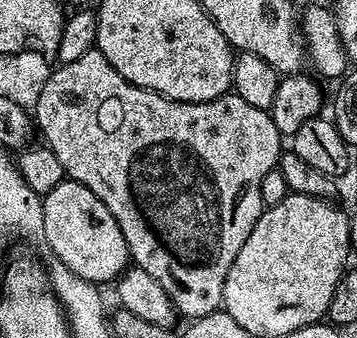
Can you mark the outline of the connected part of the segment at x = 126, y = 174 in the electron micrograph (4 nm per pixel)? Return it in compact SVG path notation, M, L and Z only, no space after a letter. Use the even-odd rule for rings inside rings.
M92 51L83 54L82 57L76 58L76 62L68 62L67 64L55 67L51 71L50 77L44 85L44 90L40 93L39 101L36 102L32 109L33 119L36 121L37 131L43 136L45 147L52 150L52 154L56 154L56 158L60 158L60 166L64 166L66 176L69 179L80 182L84 186L88 186L88 190L92 190L92 194L96 194L96 198L100 198L100 202L104 202L104 206L108 206L108 214L112 214L112 218L116 218L116 226L120 226L120 234L124 238L124 242L130 251L130 259L135 265L144 270L148 270L148 274L152 274L152 278L156 278L156 282L160 282L160 286L164 290L164 294L168 294L168 298L174 304L175 313L179 317L197 318L204 314L212 314L222 308L222 295L224 294L224 278L228 278L228 270L232 270L232 262L236 262L236 254L240 254L240 246L244 246L244 242L248 242L248 234L252 234L252 226L256 226L256 222L260 219L264 211L264 205L260 198L260 182L264 182L264 174L268 174L274 168L279 167L284 151L284 137L276 130L276 122L272 122L269 111L265 108L257 108L251 106L249 102L244 102L244 98L233 94L227 94L209 100L208 102L180 102L179 100L167 100L166 97L149 92L147 88L138 88L134 84L128 83L124 77L108 62L108 58L104 58L104 54L100 51Z

